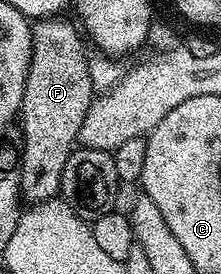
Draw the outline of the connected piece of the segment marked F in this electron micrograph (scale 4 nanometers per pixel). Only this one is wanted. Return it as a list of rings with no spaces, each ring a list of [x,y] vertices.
[[[47,17],[32,26],[31,59],[19,114],[21,196],[29,203],[52,201],[60,194],[61,172],[78,144],[83,115],[95,96],[82,30],[63,18]]]

